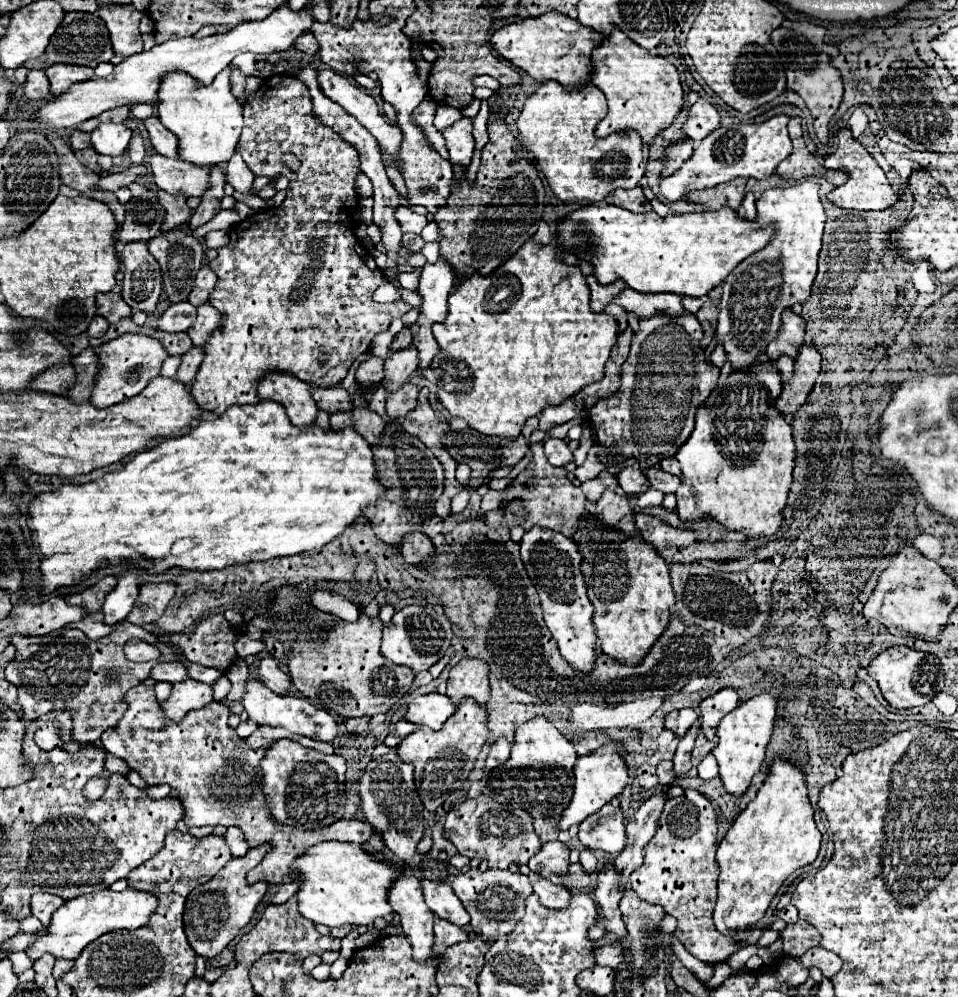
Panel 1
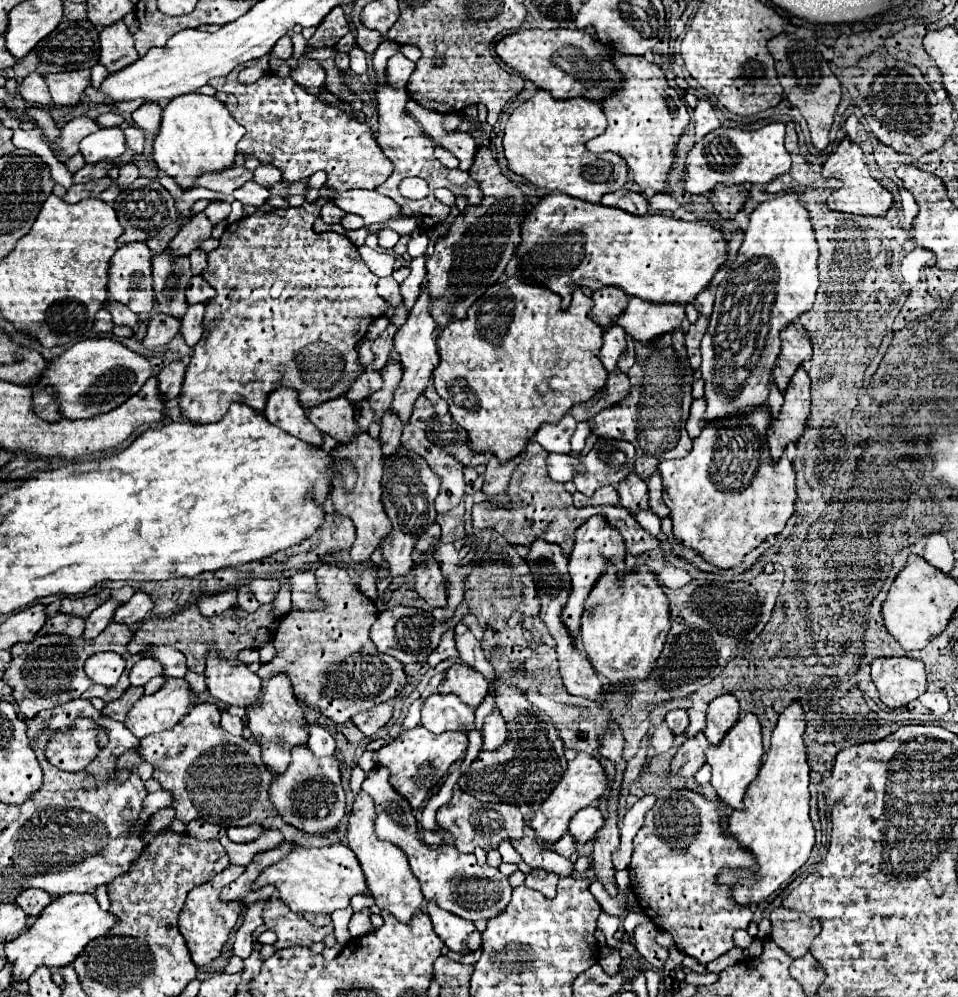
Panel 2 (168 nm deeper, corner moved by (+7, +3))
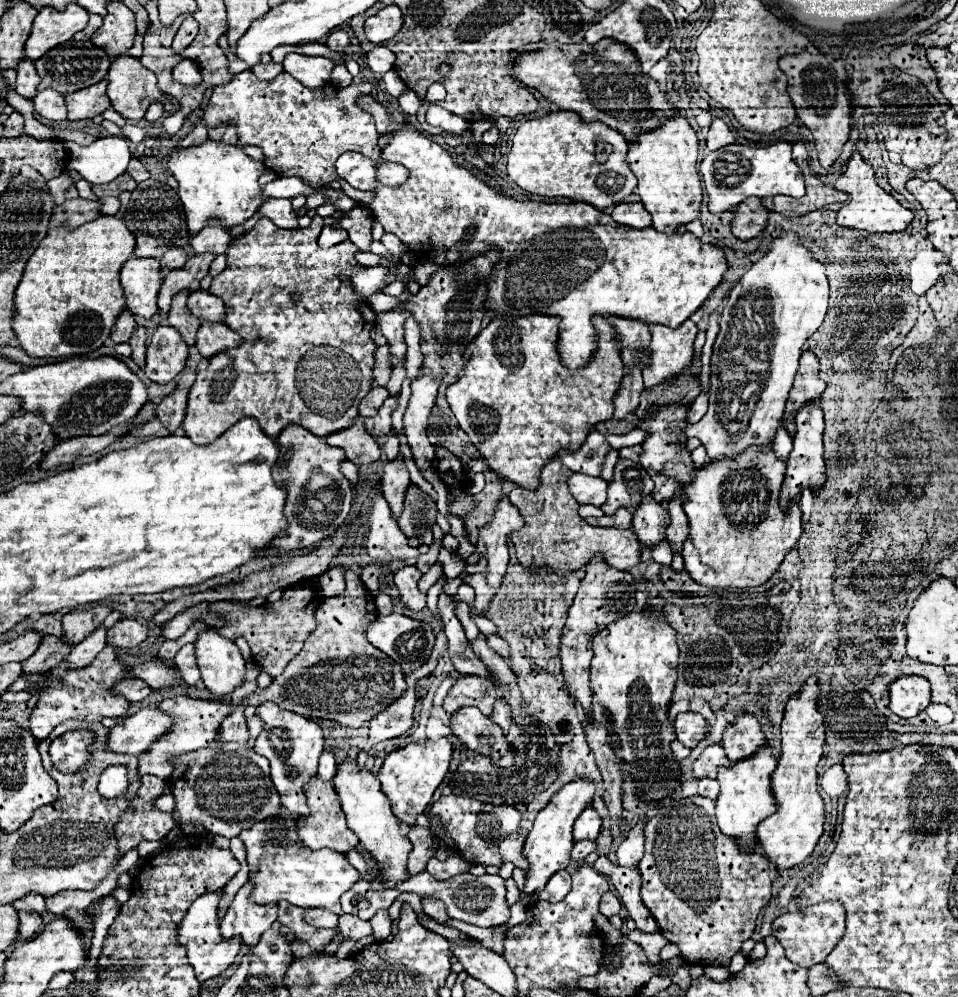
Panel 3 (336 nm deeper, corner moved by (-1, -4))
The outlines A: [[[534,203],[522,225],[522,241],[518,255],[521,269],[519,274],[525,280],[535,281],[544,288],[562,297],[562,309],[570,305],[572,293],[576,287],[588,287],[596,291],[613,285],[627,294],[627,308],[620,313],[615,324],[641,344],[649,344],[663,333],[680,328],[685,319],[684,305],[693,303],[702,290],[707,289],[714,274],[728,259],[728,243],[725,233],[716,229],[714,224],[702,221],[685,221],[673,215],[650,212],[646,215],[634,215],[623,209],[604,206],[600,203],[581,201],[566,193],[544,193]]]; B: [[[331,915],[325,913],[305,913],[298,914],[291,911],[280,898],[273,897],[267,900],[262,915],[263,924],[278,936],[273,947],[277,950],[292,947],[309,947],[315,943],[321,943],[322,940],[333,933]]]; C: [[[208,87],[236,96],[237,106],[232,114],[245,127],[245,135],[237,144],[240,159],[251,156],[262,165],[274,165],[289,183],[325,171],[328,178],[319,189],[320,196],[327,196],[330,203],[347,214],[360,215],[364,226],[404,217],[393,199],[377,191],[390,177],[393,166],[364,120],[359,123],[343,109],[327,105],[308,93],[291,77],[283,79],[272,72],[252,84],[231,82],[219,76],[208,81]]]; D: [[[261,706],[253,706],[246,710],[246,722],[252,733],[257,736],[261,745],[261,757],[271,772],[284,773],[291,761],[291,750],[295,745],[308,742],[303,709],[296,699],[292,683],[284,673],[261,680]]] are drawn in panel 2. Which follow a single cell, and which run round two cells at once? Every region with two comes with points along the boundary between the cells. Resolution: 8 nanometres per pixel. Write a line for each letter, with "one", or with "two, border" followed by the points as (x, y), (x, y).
A: two, border (627, 296), (633, 295), (653, 303), (680, 303), (683, 306)
B: two, border (303, 914), (314, 925), (323, 926), (331, 924)
C: two, border (326, 184), (326, 188), (331, 193), (350, 189), (376, 190)
D: one

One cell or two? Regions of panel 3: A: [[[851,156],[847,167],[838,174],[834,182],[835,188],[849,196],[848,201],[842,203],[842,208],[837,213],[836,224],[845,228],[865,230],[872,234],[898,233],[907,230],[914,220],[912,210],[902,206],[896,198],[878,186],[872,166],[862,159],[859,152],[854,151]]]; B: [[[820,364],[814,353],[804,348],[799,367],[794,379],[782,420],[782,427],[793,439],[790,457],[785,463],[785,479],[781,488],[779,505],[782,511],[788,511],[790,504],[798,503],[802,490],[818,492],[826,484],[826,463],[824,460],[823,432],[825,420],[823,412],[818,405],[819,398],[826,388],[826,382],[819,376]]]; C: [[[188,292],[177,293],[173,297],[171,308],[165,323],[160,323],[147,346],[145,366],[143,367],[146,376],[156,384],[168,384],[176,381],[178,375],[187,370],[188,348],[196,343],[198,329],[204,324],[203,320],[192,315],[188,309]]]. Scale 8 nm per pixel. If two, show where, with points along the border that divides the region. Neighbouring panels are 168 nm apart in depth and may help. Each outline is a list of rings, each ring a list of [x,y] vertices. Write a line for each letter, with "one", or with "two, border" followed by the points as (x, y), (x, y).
A: one
B: two, border (817, 403), (809, 401), (796, 414), (794, 419), (796, 431), (792, 438)
C: two, border (165, 323), (179, 333), (188, 347)

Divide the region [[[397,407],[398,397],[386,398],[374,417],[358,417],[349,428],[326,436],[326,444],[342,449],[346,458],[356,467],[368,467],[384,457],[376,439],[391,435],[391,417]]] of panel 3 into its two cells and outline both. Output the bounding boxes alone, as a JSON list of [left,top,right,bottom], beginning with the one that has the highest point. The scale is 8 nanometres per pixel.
[[363,397,398,439],[325,417,384,467]]

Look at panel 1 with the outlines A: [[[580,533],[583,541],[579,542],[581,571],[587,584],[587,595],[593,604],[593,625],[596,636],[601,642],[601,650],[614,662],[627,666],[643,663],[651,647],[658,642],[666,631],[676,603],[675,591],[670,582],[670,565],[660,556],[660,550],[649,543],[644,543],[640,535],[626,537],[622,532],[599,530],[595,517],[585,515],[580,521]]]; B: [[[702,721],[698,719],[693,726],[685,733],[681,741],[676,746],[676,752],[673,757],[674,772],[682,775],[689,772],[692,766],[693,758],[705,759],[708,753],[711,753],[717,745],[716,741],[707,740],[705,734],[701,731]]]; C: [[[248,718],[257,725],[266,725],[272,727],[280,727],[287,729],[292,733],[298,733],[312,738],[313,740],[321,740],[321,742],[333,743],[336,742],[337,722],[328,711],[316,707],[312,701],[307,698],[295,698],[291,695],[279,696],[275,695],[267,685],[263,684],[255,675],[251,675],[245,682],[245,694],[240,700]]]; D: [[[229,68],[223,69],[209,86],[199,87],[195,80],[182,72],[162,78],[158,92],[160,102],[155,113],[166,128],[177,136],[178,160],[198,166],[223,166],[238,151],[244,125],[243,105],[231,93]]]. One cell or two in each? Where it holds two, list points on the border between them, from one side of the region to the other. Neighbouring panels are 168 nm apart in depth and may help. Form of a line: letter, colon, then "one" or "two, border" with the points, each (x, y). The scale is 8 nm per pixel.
A: one
B: two, border (700, 730), (690, 750), (692, 758)
C: one
D: one

